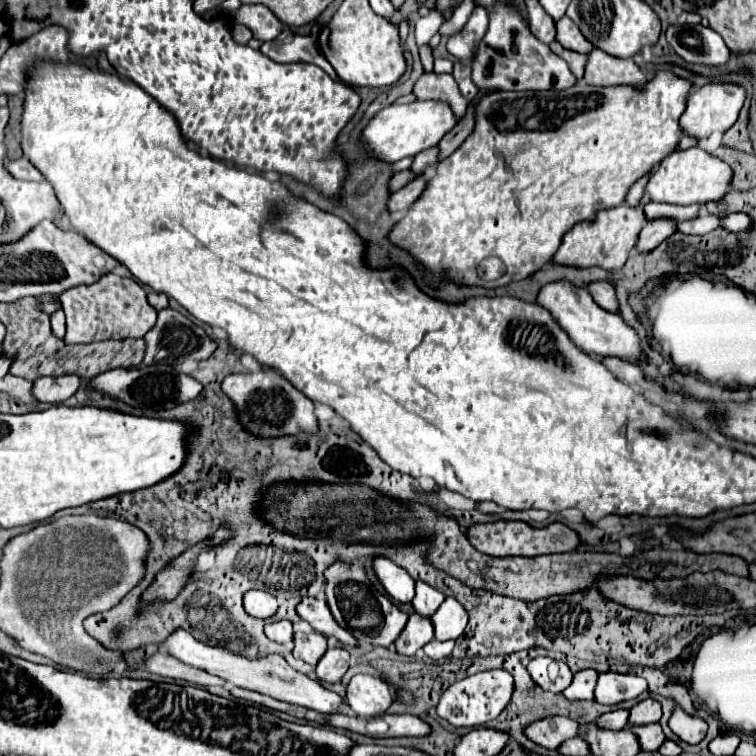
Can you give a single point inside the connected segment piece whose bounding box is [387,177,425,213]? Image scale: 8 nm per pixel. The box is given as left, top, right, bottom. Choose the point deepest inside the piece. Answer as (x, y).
(401, 201)

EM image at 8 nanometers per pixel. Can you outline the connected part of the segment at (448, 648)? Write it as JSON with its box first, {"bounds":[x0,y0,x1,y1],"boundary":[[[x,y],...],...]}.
{"bounds":[423,639,455,661],"boundary":[[[433,639],[433,641],[429,641],[429,643],[423,647],[423,651],[425,651],[431,659],[441,661],[441,659],[447,659],[447,657],[451,655],[453,645],[455,645],[455,641],[437,641],[437,639]]]}

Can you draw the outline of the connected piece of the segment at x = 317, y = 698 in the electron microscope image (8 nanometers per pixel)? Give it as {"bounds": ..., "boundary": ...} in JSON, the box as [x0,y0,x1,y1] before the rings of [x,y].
{"bounds":[165,629,341,713],"boundary":[[[177,629],[167,641],[165,647],[169,649],[169,653],[173,657],[177,657],[179,661],[205,669],[211,675],[217,675],[221,679],[225,679],[227,683],[235,685],[235,687],[243,687],[243,689],[251,689],[263,695],[269,695],[273,699],[291,703],[291,705],[301,705],[307,709],[313,709],[317,713],[335,713],[333,705],[341,703],[341,697],[329,689],[325,689],[323,685],[319,685],[317,681],[309,679],[307,675],[295,671],[283,657],[279,655],[267,655],[263,659],[247,659],[247,657],[239,657],[235,653],[227,653],[227,649],[219,649],[219,647],[209,647],[209,645],[201,645],[201,641],[197,641],[191,633],[187,633],[185,629]]]}

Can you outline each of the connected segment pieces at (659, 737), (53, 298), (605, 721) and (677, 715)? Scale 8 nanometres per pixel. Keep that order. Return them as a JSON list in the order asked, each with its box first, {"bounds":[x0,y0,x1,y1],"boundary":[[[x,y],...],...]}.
[{"bounds":[625,723,665,751],"boundary":[[[651,723],[651,725],[627,725],[625,729],[635,733],[635,737],[639,739],[639,747],[643,751],[657,751],[659,745],[665,741],[665,735],[663,735],[659,723]]]},{"bounds":[37,295,61,315],"boundary":[[[41,295],[41,297],[37,297],[37,301],[41,303],[41,311],[47,313],[47,315],[55,313],[55,311],[61,307],[59,295]]]},{"bounds":[597,709,629,731],"boundary":[[[615,709],[615,711],[609,711],[605,713],[603,717],[597,719],[597,723],[603,727],[603,729],[611,729],[611,731],[619,731],[627,725],[627,717],[629,717],[629,711],[627,709]]]},{"bounds":[669,707,707,745],"boundary":[[[677,707],[677,709],[671,713],[671,717],[669,717],[669,727],[671,727],[671,731],[673,731],[681,741],[691,743],[691,745],[703,741],[705,733],[707,733],[707,723],[705,723],[701,717],[697,717],[697,715],[685,713],[681,707]]]}]

